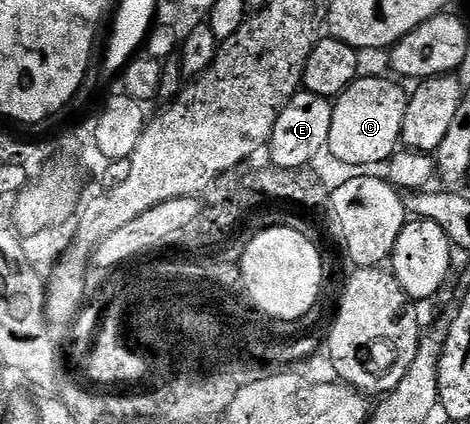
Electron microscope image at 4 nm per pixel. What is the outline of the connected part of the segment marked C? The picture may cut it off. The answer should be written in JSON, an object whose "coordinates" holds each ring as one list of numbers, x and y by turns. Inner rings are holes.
{"coordinates":[[357,77,333,102,331,136,327,147,337,162,345,166,377,166,388,163,402,145,403,116,409,94,400,81,389,78]]}

